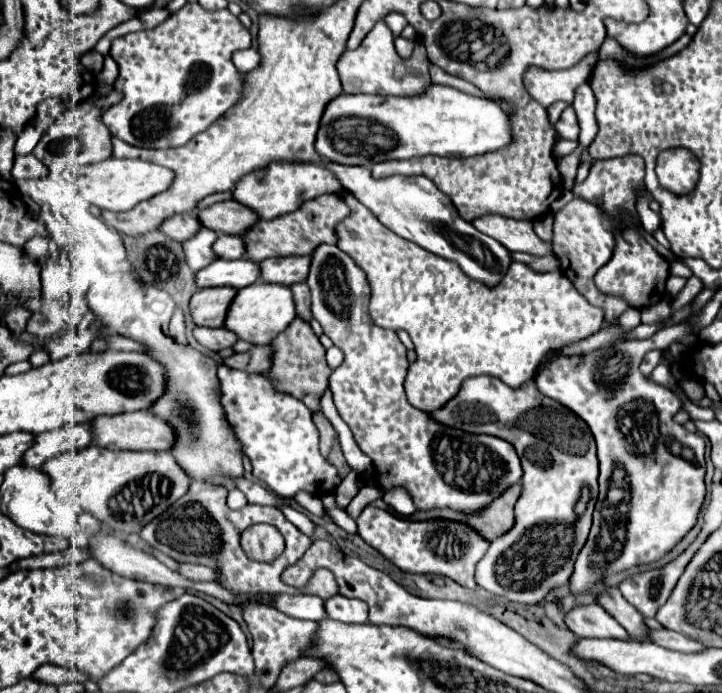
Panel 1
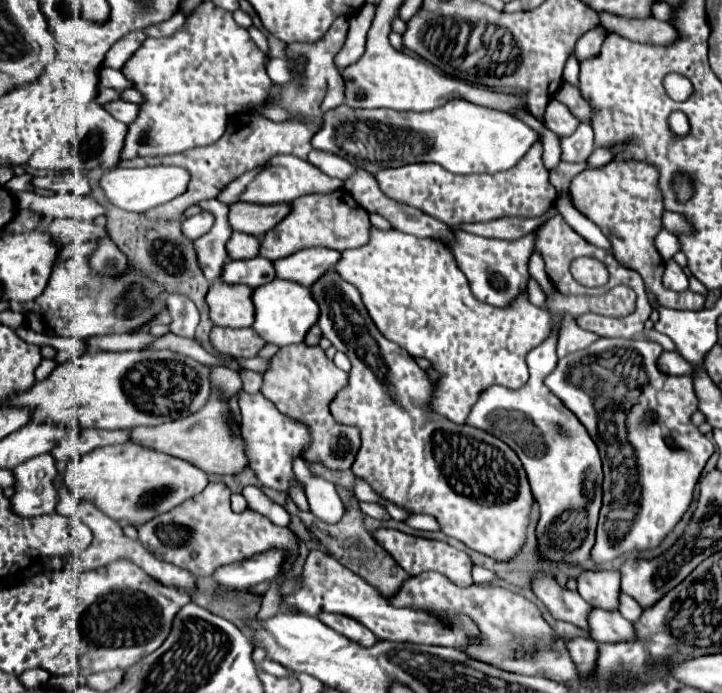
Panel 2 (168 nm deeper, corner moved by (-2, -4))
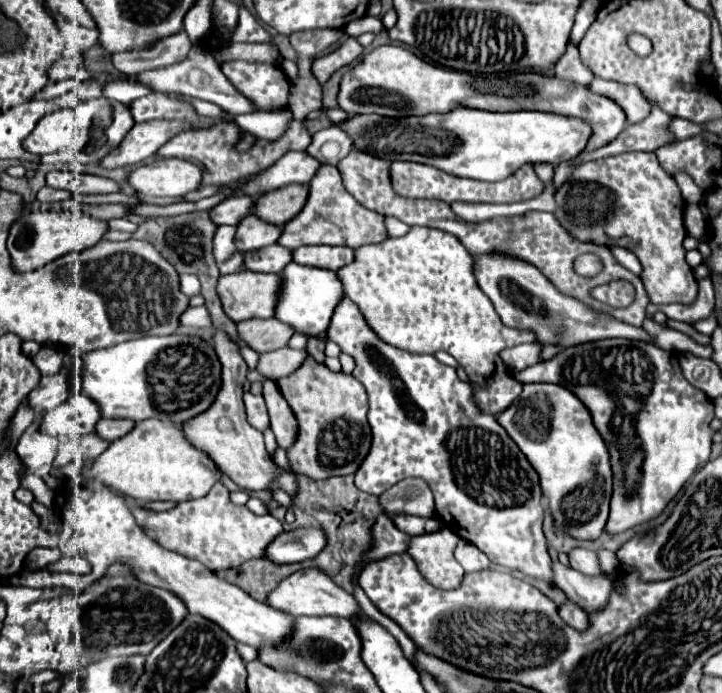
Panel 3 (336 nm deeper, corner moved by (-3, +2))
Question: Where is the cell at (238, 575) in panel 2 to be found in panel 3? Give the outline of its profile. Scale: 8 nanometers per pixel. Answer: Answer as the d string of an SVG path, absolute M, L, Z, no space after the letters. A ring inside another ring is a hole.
M295 529L281 533L269 547L265 557L273 563L299 563L313 559L327 545L327 533L319 529Z

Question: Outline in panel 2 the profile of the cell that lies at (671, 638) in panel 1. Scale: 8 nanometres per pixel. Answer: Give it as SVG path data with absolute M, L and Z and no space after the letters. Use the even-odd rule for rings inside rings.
M592 609L588 623L590 623L590 635L598 643L630 643L630 641L636 641L634 623L624 619L618 611Z

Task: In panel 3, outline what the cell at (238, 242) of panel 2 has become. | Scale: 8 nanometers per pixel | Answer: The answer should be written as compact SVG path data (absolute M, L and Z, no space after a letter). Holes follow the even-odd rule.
M247 215L239 225L237 225L237 237L235 237L235 245L241 253L247 253L251 249L261 249L267 245L277 243L277 239L281 237L283 227L281 225L273 225L263 221L257 215Z

